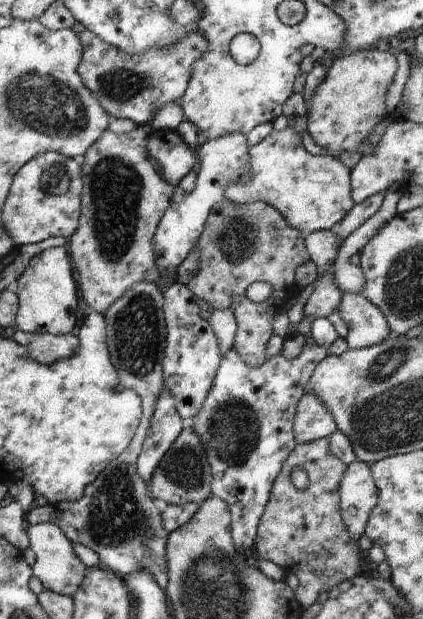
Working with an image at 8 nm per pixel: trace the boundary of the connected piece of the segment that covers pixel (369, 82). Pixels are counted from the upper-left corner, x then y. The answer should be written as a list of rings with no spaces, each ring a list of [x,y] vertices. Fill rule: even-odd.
[[[387,47],[356,51],[334,59],[322,83],[312,93],[307,107],[307,131],[316,145],[339,158],[346,151],[361,153],[360,147],[380,121],[387,116],[386,91],[398,65]]]

